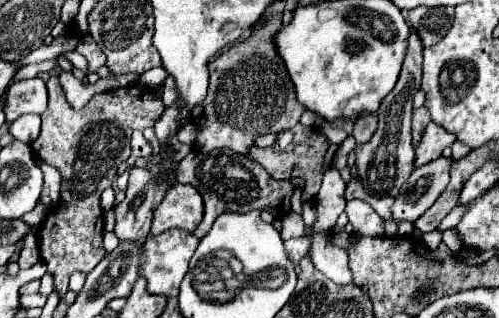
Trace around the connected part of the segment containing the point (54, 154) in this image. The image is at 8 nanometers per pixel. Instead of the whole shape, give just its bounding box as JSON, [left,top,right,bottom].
[33,76,165,298]

